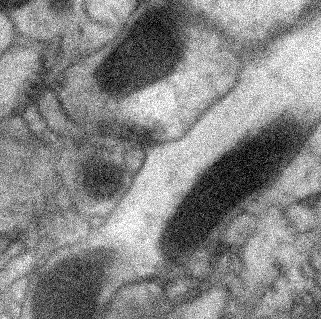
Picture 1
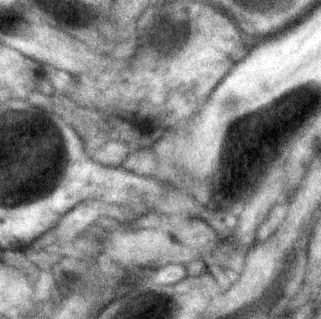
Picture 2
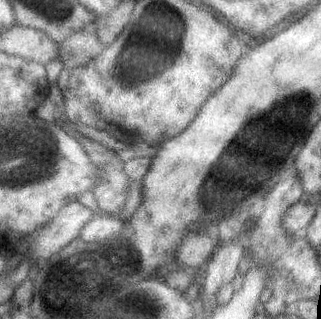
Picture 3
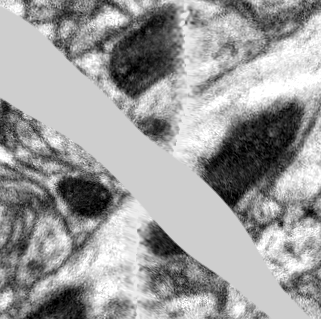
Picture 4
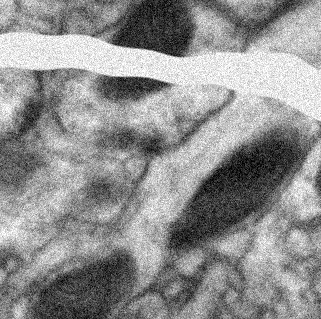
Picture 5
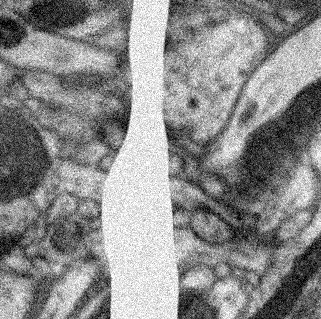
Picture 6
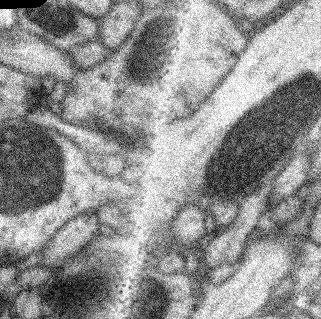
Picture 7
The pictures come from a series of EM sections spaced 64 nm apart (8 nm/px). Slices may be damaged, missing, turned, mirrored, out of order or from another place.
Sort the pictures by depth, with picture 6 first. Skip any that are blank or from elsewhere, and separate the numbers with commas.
6, 2, 7, 3, 5, 1, 4

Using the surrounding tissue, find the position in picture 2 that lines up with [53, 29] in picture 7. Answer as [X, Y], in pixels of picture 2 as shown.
[53, 14]

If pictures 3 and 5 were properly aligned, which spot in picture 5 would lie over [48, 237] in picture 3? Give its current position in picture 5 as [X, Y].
[45, 259]

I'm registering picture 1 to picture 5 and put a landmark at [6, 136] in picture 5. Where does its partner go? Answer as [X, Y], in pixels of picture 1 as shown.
[10, 114]

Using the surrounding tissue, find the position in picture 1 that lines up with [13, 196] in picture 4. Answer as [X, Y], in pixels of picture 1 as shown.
[22, 179]

